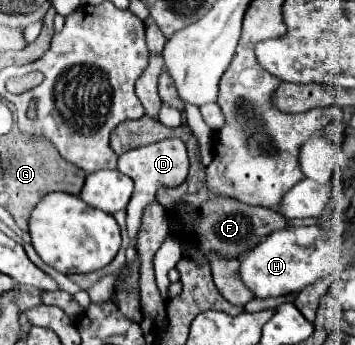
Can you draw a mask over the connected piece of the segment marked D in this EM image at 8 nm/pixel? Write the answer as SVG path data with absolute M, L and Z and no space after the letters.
M163 139L163 141L153 143L153 145L129 149L127 153L123 153L119 157L117 169L121 173L129 175L135 181L135 191L133 191L133 197L131 197L131 201L127 205L127 231L129 231L131 241L135 243L143 209L151 203L151 199L155 199L155 193L157 193L159 187L163 187L163 185L173 187L173 185L183 183L183 179L187 177L189 159L187 159L187 151L185 151L183 141L179 141L179 139Z

